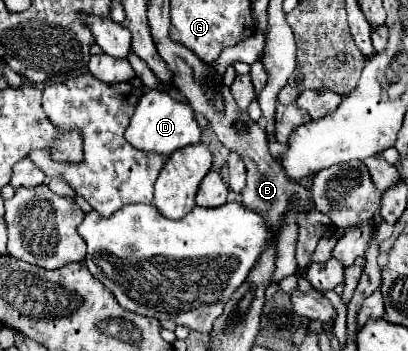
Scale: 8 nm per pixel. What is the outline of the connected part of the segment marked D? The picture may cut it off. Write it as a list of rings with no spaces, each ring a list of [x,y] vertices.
[[[149,90],[141,96],[137,110],[125,130],[125,138],[133,148],[143,152],[157,152],[165,156],[171,156],[181,146],[197,144],[199,136],[201,136],[201,128],[193,118],[191,106],[185,102],[177,102],[169,94],[159,90]]]

